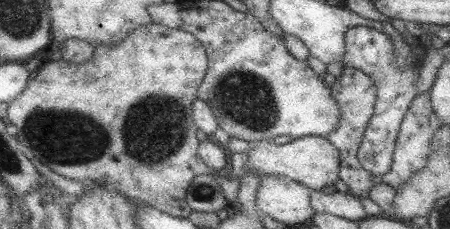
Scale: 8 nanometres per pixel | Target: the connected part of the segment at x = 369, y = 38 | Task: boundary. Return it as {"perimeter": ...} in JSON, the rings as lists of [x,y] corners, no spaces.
{"perimeter":[[[354,26],[345,33],[346,54],[343,65],[355,67],[367,73],[377,87],[377,103],[370,123],[367,125],[363,142],[360,144],[357,158],[364,169],[374,175],[388,173],[396,151],[396,141],[402,120],[409,111],[410,104],[419,94],[416,87],[420,65],[401,68],[394,53],[393,39],[383,31],[366,27]]]}

